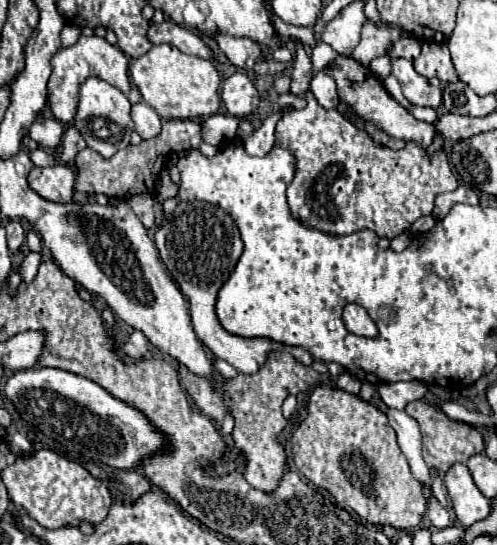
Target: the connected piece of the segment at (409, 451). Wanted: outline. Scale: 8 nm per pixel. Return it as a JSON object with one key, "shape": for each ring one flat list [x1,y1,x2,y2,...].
{"shape":[[388,408,386,410,386,416,388,416,390,426,398,434,398,444,400,444,402,452,408,458,408,464,410,464,412,474,424,486,430,486,432,484,432,472,424,464,424,460,422,460,422,440,420,440,418,422,414,418,410,418,406,412,400,412,400,410,394,410,394,408]]}

